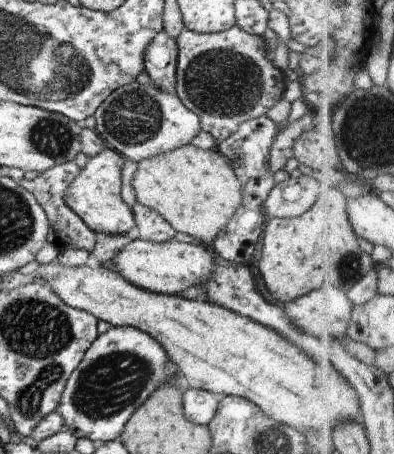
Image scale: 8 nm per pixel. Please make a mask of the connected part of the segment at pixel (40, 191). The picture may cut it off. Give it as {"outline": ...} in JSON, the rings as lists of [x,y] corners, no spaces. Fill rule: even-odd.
{"outline":[[[65,162],[57,164],[45,173],[38,174],[35,180],[27,181],[22,178],[20,186],[25,188],[39,202],[45,212],[49,224],[49,236],[46,240],[54,244],[59,251],[65,251],[69,248],[79,248],[92,251],[95,248],[97,233],[85,225],[85,222],[67,206],[65,203],[65,192],[69,184],[75,180],[79,174],[80,167],[74,162]]]}

